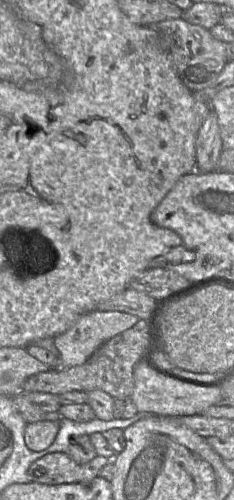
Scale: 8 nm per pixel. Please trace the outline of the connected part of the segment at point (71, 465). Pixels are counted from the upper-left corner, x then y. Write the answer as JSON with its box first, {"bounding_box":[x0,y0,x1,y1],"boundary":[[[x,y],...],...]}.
{"bounding_box":[28,452,80,484],"boundary":[[[54,452],[34,461],[28,474],[35,483],[74,484],[80,482],[80,467],[68,454]]]}

